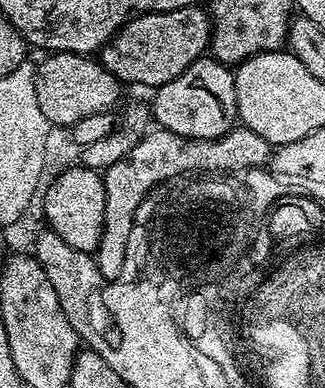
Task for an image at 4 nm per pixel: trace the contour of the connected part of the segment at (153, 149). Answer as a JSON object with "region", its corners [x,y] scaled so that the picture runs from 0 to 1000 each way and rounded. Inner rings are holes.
{"region":[[[489,327],[471,335],[471,343],[434,351],[422,361],[418,376],[406,381],[400,399],[388,399],[388,410],[363,410],[351,430],[317,438],[314,446],[326,482],[326,554],[308,639],[289,660],[323,727],[332,729],[357,724],[363,709],[382,704],[400,601],[406,580],[418,575],[415,546],[502,466],[517,466],[526,456],[554,456],[563,446],[677,451],[686,436],[702,446],[738,451],[760,438],[822,428],[843,392],[843,376],[818,369],[806,348],[782,348],[782,338],[748,327],[717,327],[695,338],[695,348],[655,363],[600,363]]]}

